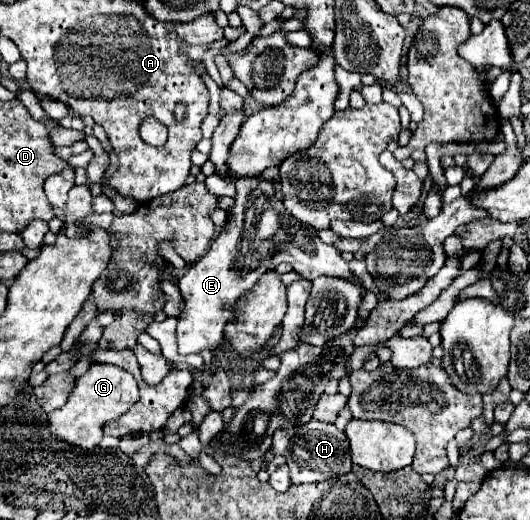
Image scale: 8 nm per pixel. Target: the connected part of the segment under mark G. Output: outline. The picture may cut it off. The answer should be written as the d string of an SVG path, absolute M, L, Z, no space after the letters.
M92 364L86 374L82 374L80 378L76 378L74 388L68 396L68 402L50 412L48 414L48 426L50 426L50 434L70 446L78 446L84 452L90 452L98 446L98 442L102 440L104 432L102 432L102 424L110 422L114 418L118 418L120 414L124 414L126 410L132 408L132 404L136 404L140 398L138 394L138 384L134 380L132 374L128 374L126 370L112 366L112 364Z

